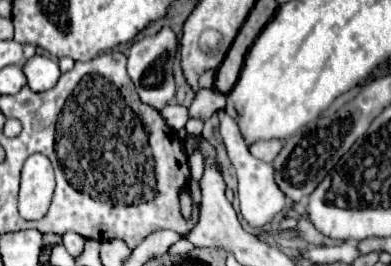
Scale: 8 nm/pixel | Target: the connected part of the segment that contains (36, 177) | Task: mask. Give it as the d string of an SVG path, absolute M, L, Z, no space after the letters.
M31 154L23 164L21 182L23 182L23 208L29 208L27 214L33 212L31 208L43 208L43 216L45 216L55 189L54 170L49 158L43 156L43 154Z

